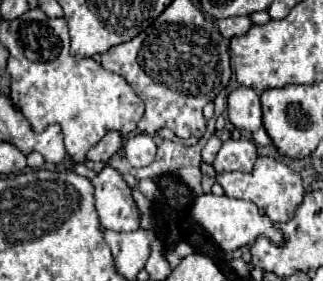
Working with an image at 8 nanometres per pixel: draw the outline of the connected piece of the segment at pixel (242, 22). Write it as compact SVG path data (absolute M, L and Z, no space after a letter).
M229 17L229 19L221 19L219 23L219 31L223 37L231 39L235 35L245 35L251 27L251 19L249 17Z

